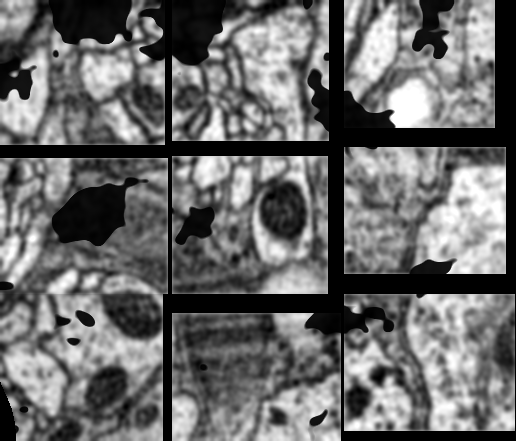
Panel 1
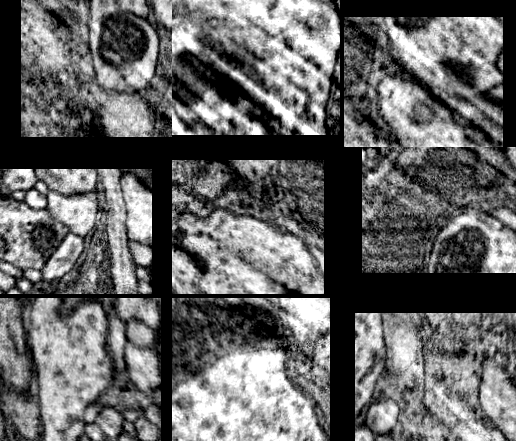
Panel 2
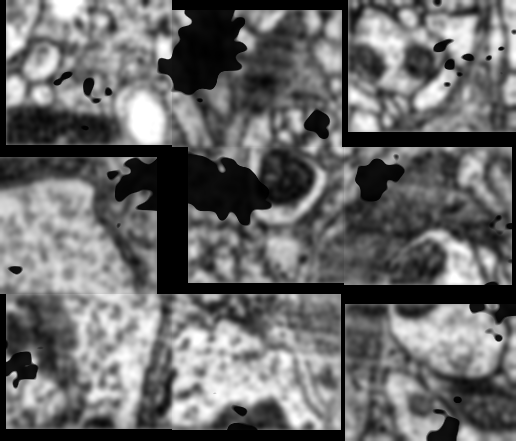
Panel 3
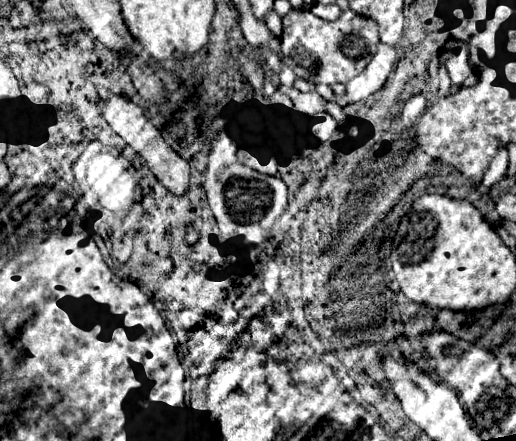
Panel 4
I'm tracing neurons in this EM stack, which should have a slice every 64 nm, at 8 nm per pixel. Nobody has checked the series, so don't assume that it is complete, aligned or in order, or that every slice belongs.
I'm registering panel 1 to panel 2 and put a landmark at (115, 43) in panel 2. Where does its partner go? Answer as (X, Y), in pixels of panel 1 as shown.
(292, 211)

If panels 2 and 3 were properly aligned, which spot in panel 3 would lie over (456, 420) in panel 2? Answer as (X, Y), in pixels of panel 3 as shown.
(126, 70)

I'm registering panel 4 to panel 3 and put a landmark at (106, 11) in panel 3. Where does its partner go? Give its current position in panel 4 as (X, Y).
(35, 81)

